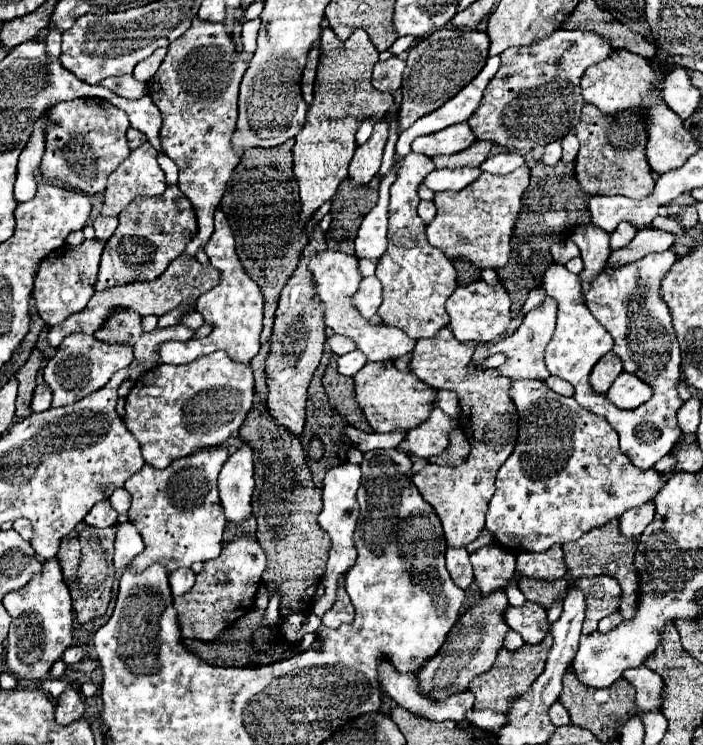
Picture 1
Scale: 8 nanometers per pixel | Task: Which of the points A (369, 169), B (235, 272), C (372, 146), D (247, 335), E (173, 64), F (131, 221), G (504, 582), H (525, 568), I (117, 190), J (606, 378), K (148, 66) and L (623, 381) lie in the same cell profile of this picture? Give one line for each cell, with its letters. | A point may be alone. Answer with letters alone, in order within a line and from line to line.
A C
B D
E
F
G
H
I
J
K
L

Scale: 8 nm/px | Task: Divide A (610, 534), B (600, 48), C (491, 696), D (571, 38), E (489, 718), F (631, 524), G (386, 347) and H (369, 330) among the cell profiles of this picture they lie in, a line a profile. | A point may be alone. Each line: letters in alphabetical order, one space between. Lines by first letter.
A
B D
C
E
F
G H

